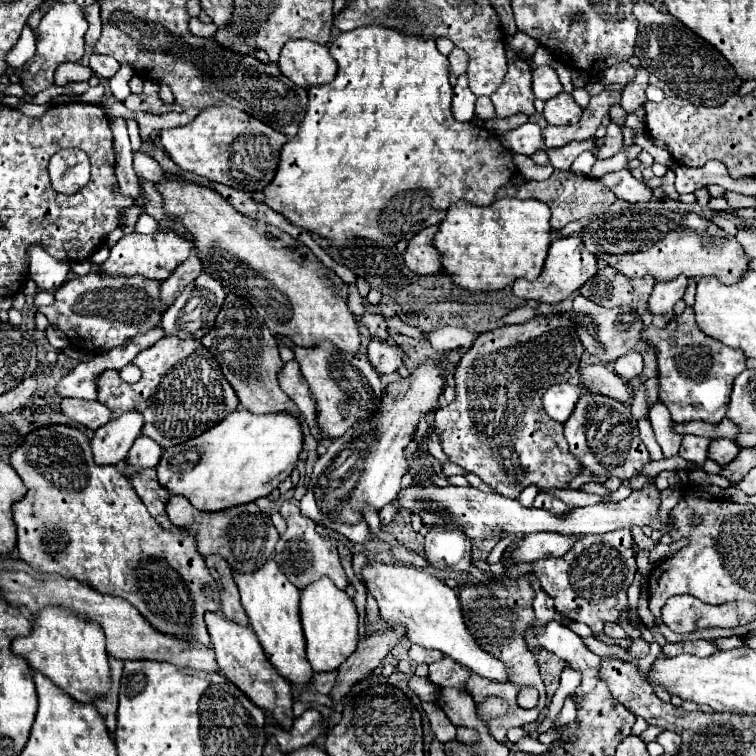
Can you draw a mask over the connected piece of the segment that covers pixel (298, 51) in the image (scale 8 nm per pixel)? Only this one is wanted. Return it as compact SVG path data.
M290 40L280 52L278 68L300 88L330 84L338 70L328 46L310 40Z

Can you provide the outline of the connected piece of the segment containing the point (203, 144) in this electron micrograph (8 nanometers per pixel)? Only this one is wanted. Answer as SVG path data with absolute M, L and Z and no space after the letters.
M212 106L190 124L160 132L160 142L178 168L244 192L264 190L276 174L280 148L286 140L282 132L228 106Z

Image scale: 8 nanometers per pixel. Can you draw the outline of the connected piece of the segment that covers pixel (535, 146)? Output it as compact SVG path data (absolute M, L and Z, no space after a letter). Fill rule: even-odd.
M524 124L520 128L514 128L510 132L498 134L498 138L502 140L502 144L508 144L508 150L512 150L514 154L524 154L524 156L532 156L536 150L540 150L540 126L538 124Z

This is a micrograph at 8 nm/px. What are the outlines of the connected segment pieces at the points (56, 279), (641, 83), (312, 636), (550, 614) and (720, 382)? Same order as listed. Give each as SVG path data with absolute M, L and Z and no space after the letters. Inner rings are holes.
M30 246L28 252L30 252L30 278L36 282L36 286L46 292L54 292L56 288L60 288L60 284L64 284L68 276L70 266L66 262L54 260L40 246Z
M638 68L636 76L626 84L626 88L622 92L620 106L626 110L626 114L632 114L636 108L644 106L646 86L648 86L648 72L644 68Z
M320 578L300 594L300 618L306 636L306 658L314 672L336 670L358 646L358 612L344 590L338 590L332 580Z
M540 590L540 592L536 594L536 600L534 600L534 612L536 612L536 620L538 620L540 628L544 628L550 620L554 620L554 614L556 614L556 610L554 610L554 602L552 602L552 598L550 598L544 590Z
M686 308L684 314L672 318L666 328L652 326L644 330L642 338L650 340L656 346L660 380L658 396L660 402L670 410L672 420L704 420L718 424L726 416L732 382L746 368L746 358L742 356L742 352L706 336L698 328L692 308Z

